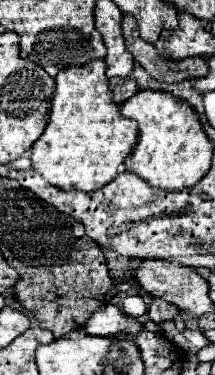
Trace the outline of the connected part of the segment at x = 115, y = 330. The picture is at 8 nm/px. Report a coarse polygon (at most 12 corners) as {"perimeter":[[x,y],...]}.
{"perimeter":[[115,304],[93,312],[85,332],[139,336],[143,324]]}

